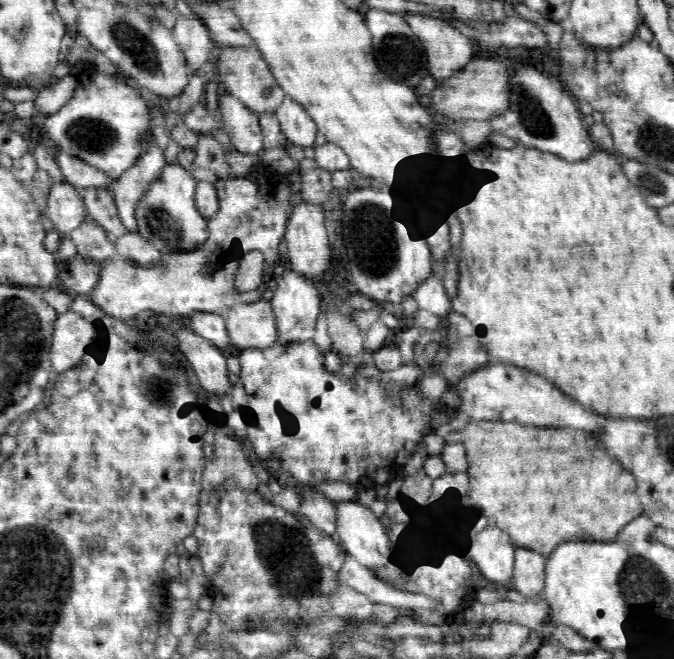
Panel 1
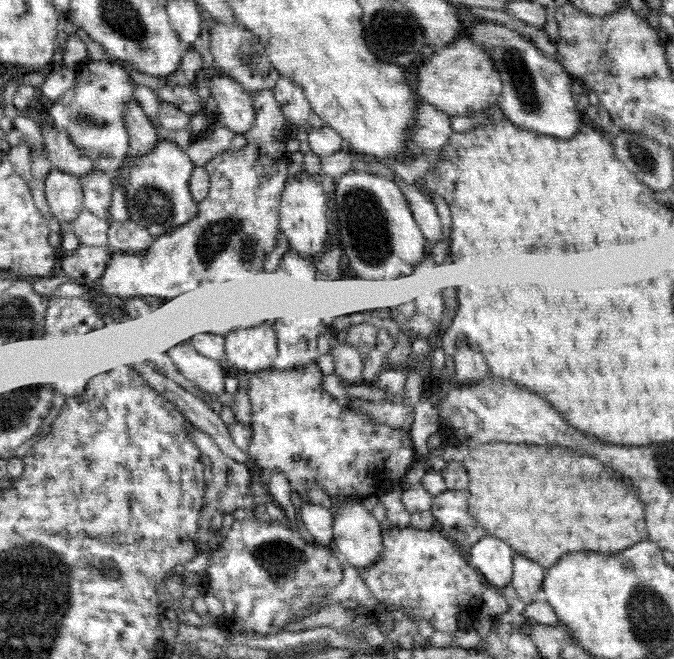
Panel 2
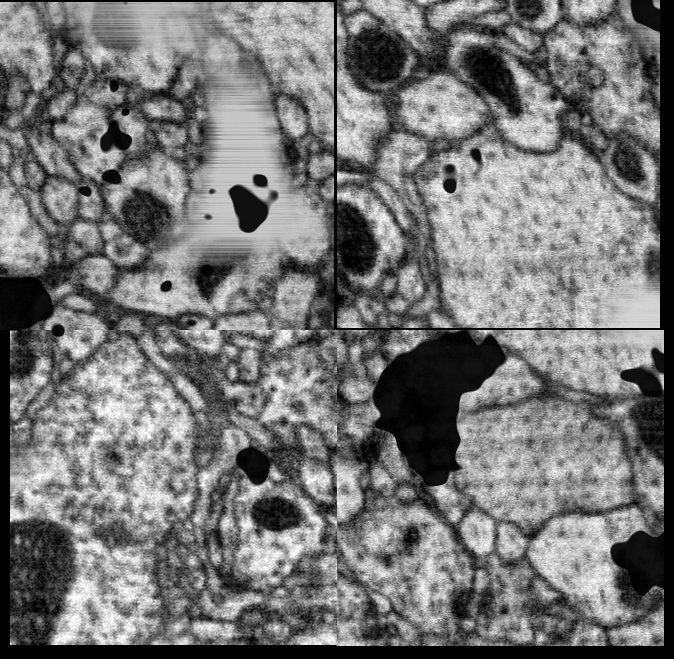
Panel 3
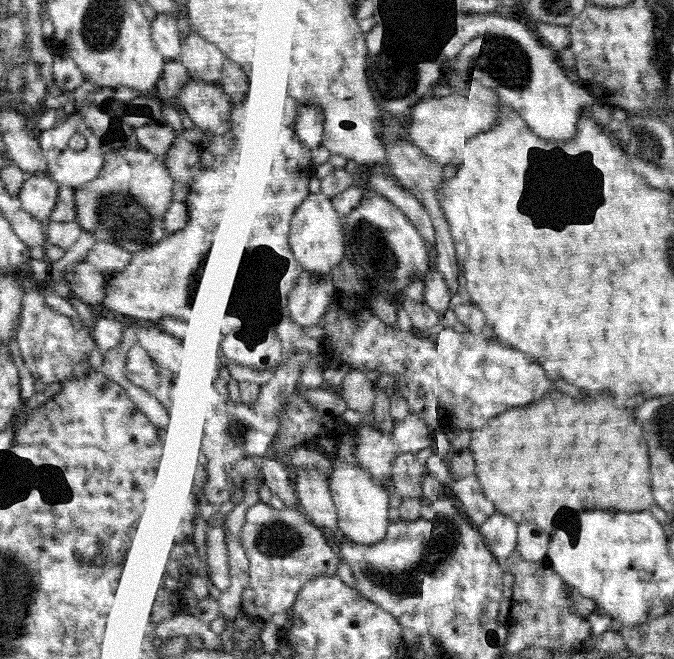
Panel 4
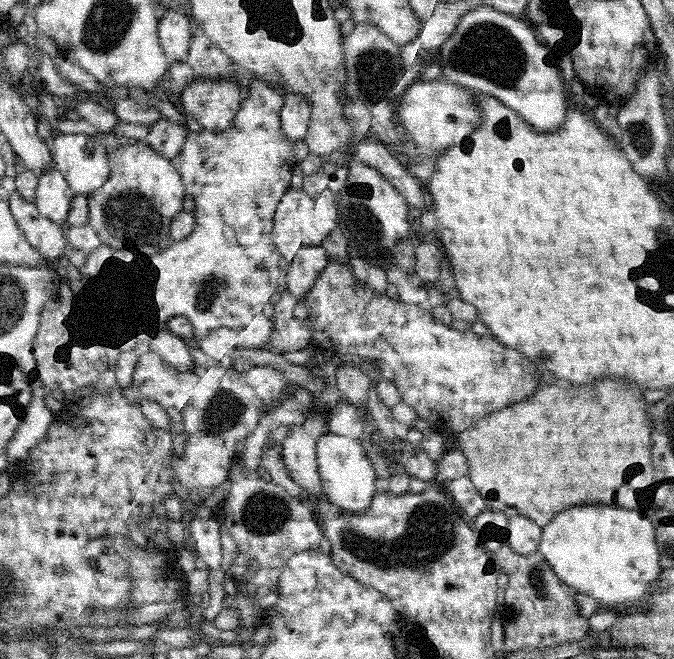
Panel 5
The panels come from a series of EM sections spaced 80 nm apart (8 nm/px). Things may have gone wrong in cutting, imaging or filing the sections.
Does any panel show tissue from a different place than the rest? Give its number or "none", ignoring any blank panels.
none

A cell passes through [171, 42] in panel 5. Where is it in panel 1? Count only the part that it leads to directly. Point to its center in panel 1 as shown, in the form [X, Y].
[194, 38]

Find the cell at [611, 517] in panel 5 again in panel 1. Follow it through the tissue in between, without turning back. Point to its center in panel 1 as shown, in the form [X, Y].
[634, 592]

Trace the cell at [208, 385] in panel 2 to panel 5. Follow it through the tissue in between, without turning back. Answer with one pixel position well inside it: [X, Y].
[177, 351]

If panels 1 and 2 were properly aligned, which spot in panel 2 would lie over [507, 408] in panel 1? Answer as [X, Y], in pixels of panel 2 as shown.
[511, 431]

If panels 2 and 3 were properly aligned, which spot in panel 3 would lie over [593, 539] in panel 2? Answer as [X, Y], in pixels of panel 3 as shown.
[578, 504]

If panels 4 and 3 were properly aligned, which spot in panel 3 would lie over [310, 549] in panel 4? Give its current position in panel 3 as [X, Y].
[304, 519]

